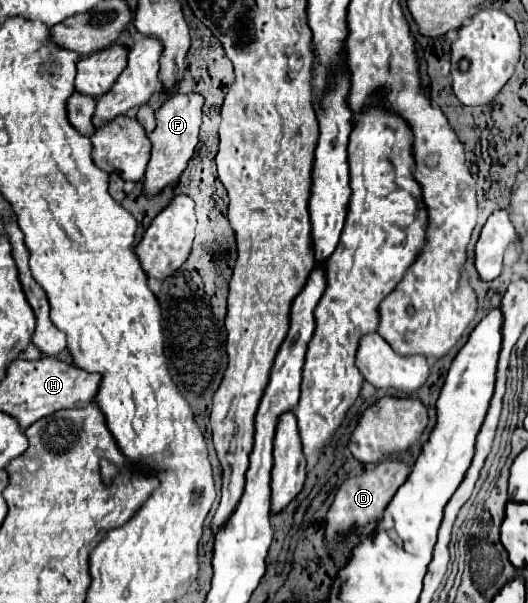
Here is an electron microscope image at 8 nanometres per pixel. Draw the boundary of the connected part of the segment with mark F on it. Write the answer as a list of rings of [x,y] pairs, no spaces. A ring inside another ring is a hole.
[[[173,93],[157,111],[157,127],[153,133],[149,133],[149,141],[153,145],[151,159],[145,173],[145,195],[157,195],[165,185],[179,179],[183,169],[187,167],[187,161],[193,157],[193,151],[197,147],[199,127],[201,127],[201,115],[203,115],[203,97],[199,93]]]

